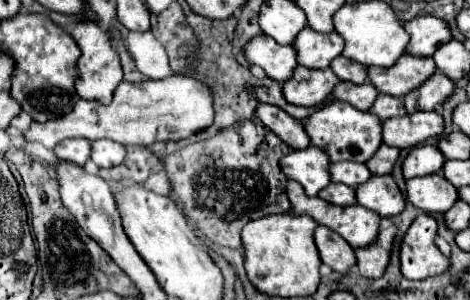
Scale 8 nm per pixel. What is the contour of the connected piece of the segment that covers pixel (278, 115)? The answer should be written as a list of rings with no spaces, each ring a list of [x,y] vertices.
[[[258,103],[256,111],[254,111],[254,119],[264,123],[264,127],[270,127],[270,131],[276,133],[292,149],[304,149],[310,145],[308,135],[302,127],[302,121],[292,119],[286,111],[278,109],[274,105]]]

